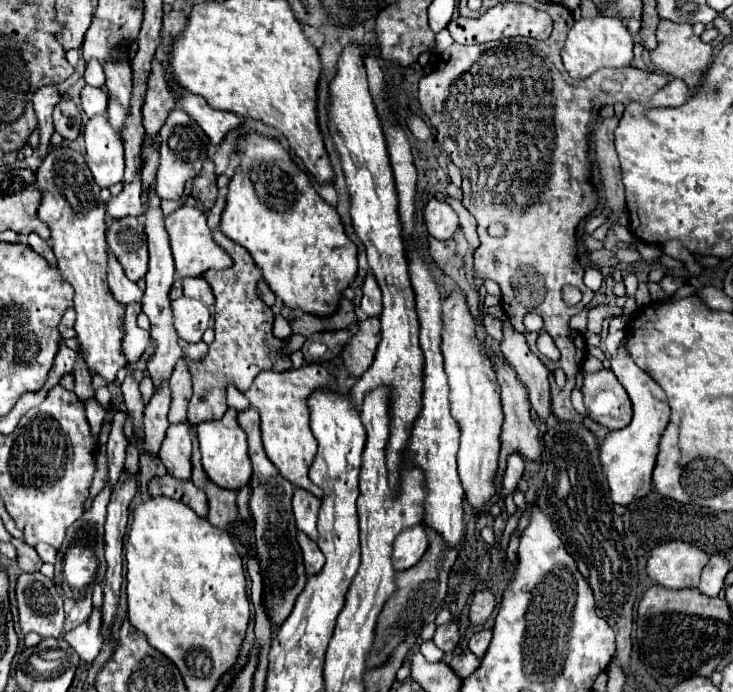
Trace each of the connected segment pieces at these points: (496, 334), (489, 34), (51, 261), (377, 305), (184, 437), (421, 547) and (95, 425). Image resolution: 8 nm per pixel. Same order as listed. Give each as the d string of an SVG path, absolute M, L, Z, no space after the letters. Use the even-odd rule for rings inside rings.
M487 314L484 316L483 325L488 335L501 342L501 340L503 339L503 324L500 319Z
M519 2L497 4L485 16L481 16L477 20L457 16L447 26L453 40L459 42L459 44L479 44L479 42L489 42L489 40L500 40L515 36L529 36L529 38L537 38L537 40L547 40L551 36L551 28L553 28L553 20L549 18L547 12L535 10L535 8L531 8L527 4L519 4Z
M29 234L29 246L31 246L39 256L43 256L49 266L57 266L57 260L53 258L51 246L49 246L45 240L41 240L37 234Z
M367 276L367 278L365 278L361 310L363 310L365 316L371 316L371 318L379 318L379 316L381 316L381 310L383 310L381 290L379 290L379 286L377 286L377 282L375 282L373 276Z
M189 422L173 424L167 430L159 458L167 468L167 474L177 480L191 478L191 432Z
M415 524L401 532L393 542L393 568L395 570L407 570L419 562L419 558L427 550L427 532L423 524Z
M93 396L93 398L87 398L87 400L83 402L83 406L85 406L85 410L87 410L87 420L89 420L89 424L91 424L91 430L93 430L93 434L97 436L99 430L101 430L103 418L105 418L105 408L97 402L95 396Z

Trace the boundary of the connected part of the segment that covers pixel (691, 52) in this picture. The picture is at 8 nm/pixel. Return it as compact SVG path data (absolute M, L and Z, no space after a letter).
M661 20L657 26L657 48L651 52L651 62L657 70L663 74L669 74L671 78L681 78L691 90L695 90L713 58L713 48L705 42L701 42L699 36L693 34L689 24L675 24L669 20Z

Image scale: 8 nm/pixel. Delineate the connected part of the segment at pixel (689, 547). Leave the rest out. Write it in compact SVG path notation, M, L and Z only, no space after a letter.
M673 540L657 544L651 550L647 560L647 574L653 582L665 588L695 588L707 562L709 554L701 548L681 540Z

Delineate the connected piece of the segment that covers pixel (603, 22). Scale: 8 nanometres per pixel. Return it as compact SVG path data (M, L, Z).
M597 16L597 18L581 18L569 30L565 48L561 50L561 58L565 56L565 68L573 80L585 80L593 72L601 68L623 68L633 60L633 38L627 26L619 18Z

